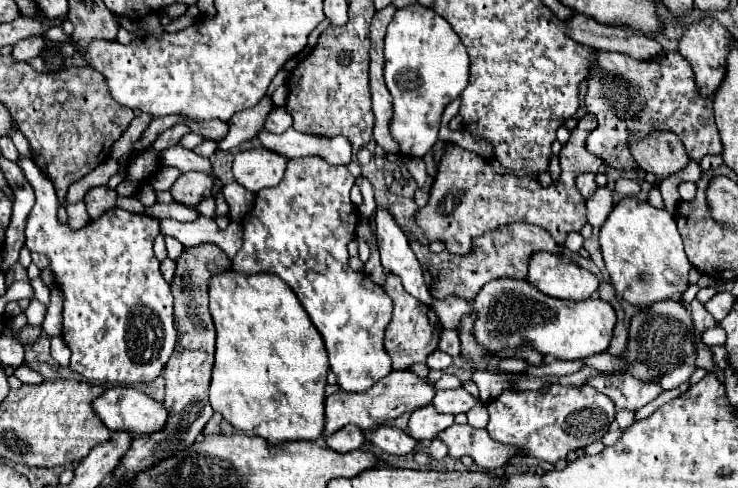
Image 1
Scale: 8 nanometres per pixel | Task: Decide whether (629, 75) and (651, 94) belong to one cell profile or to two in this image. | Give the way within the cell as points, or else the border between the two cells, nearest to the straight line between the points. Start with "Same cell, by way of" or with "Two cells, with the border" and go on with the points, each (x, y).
Same cell, by way of (644, 81)

